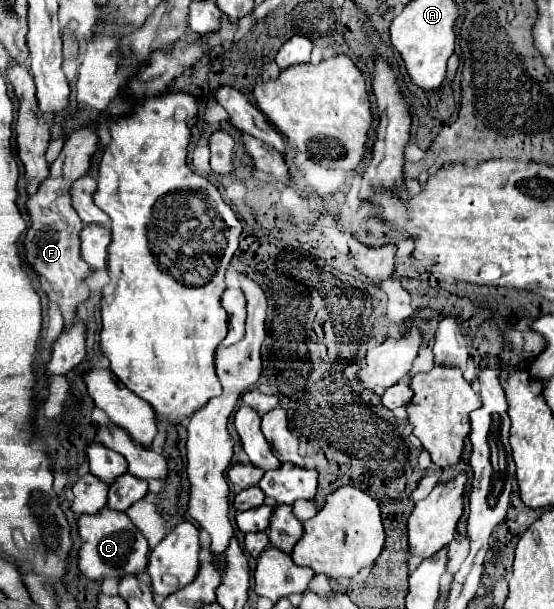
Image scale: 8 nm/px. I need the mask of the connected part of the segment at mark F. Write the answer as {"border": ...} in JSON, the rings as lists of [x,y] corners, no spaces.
{"border":[[[93,128],[75,130],[67,138],[59,158],[51,164],[49,178],[43,180],[37,192],[29,196],[27,200],[31,226],[25,230],[25,236],[23,236],[25,258],[29,266],[33,268],[33,272],[39,276],[41,290],[47,294],[49,302],[57,302],[63,314],[63,326],[73,324],[79,304],[85,302],[91,294],[89,290],[91,266],[81,258],[81,250],[79,250],[81,246],[79,232],[83,228],[83,222],[79,214],[75,212],[75,208],[71,206],[69,188],[71,188],[71,182],[75,182],[75,178],[81,178],[83,174],[87,174],[91,166],[91,156],[97,150],[97,142],[99,142],[99,136],[93,132]]]}

